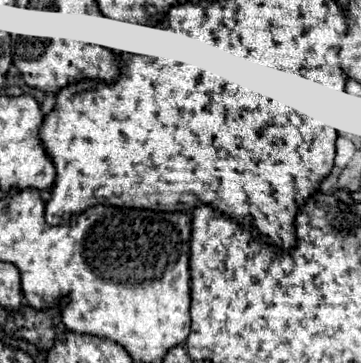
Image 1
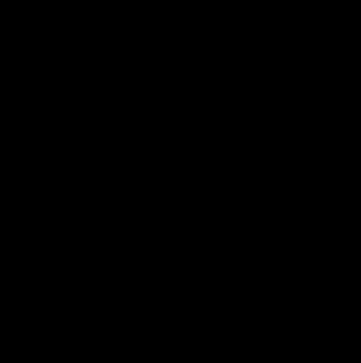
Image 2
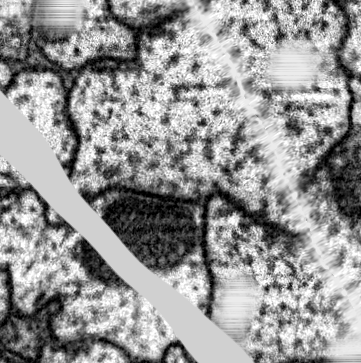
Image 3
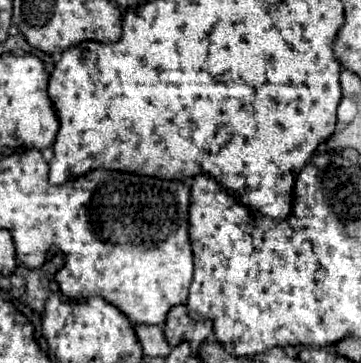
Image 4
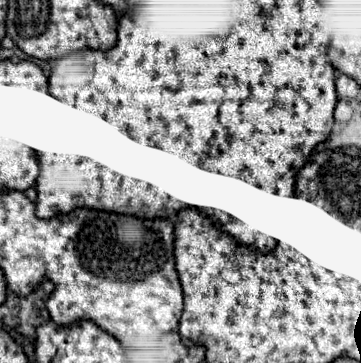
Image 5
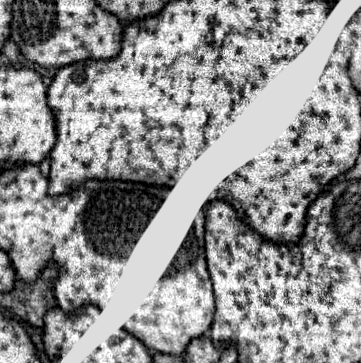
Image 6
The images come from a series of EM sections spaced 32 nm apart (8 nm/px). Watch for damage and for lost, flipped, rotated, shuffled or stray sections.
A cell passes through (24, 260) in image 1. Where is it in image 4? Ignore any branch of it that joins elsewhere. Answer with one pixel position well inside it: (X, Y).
(125, 237)

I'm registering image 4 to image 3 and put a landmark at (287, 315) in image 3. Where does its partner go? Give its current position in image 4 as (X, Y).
(267, 301)

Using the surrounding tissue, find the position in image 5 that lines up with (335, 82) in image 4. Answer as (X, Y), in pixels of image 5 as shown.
(330, 87)

